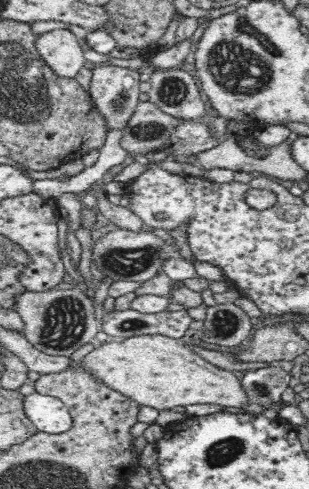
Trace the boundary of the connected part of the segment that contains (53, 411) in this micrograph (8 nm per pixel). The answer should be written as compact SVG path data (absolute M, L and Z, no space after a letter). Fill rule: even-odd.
M32 393L23 400L24 413L38 432L60 434L72 428L72 417L58 397Z

